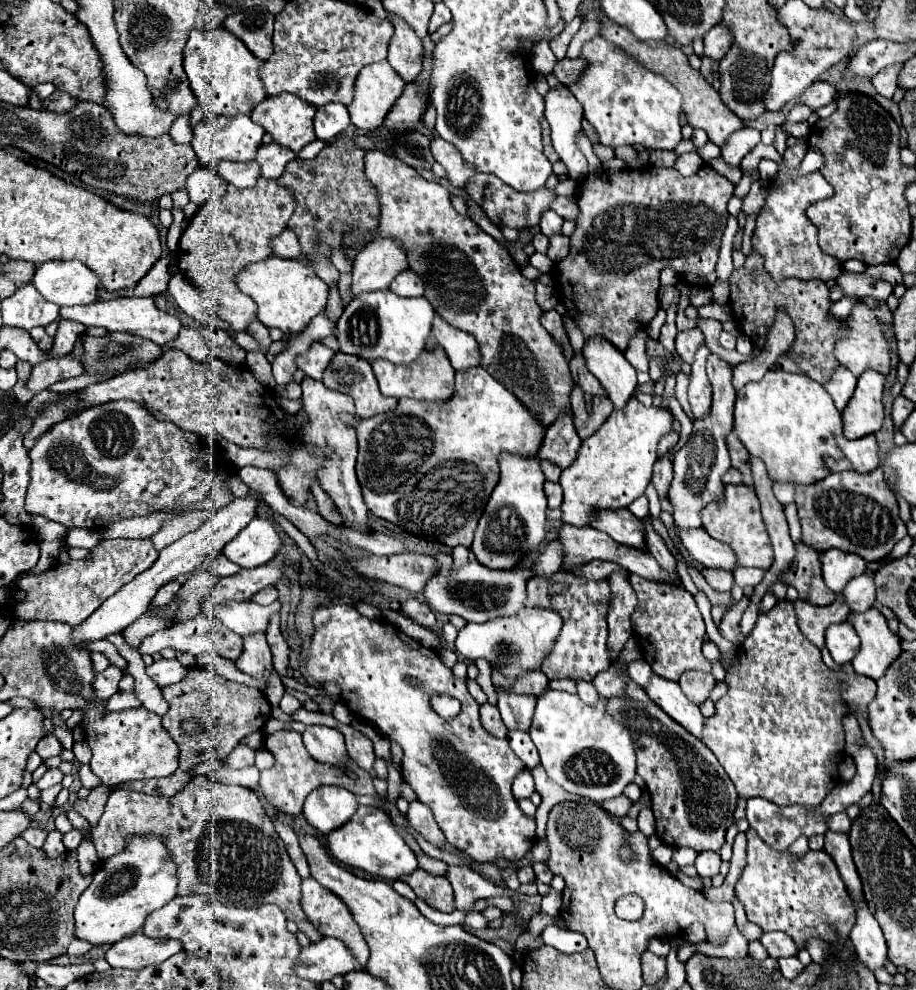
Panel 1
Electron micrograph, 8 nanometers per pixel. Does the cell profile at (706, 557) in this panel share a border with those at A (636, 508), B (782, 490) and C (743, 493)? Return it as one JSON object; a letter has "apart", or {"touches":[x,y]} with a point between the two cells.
{"A":"apart","B":"apart","C":{"touches":[723,543]}}

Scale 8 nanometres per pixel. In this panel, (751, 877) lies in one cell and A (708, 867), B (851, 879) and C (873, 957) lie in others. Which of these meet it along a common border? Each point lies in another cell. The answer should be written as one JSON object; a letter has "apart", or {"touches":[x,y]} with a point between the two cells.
{"A":"apart","B":{"touches":[839,874]},"C":{"touches":[855,919]}}

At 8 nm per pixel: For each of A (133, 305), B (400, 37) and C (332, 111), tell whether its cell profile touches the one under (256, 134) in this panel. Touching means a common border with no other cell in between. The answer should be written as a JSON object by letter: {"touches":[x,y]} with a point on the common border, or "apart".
{"A":"apart","B":"apart","C":"apart"}

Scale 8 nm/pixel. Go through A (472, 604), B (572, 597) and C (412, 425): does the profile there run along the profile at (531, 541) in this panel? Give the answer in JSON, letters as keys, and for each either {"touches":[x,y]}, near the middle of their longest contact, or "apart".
{"A":{"touches":[490,567]},"B":"apart","C":{"touches":[495,486]}}

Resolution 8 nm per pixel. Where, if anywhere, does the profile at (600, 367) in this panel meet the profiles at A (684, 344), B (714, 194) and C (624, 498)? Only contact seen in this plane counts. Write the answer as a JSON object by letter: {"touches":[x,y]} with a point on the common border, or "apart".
{"A":"apart","B":{"touches":[608,340]},"C":{"touches":[625,403]}}

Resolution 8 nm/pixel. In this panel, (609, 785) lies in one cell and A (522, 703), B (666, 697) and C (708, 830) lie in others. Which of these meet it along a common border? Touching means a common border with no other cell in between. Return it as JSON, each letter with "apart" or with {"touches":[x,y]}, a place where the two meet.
{"A":{"touches":[533,714]},"B":"apart","C":{"touches":[628,730]}}

